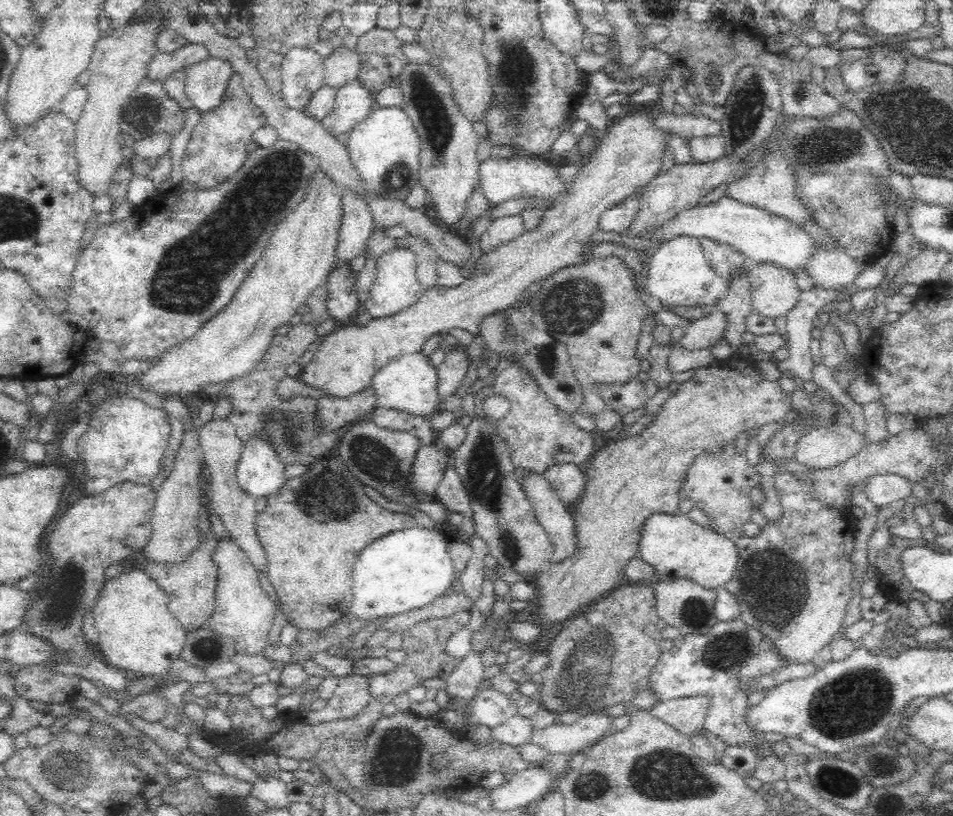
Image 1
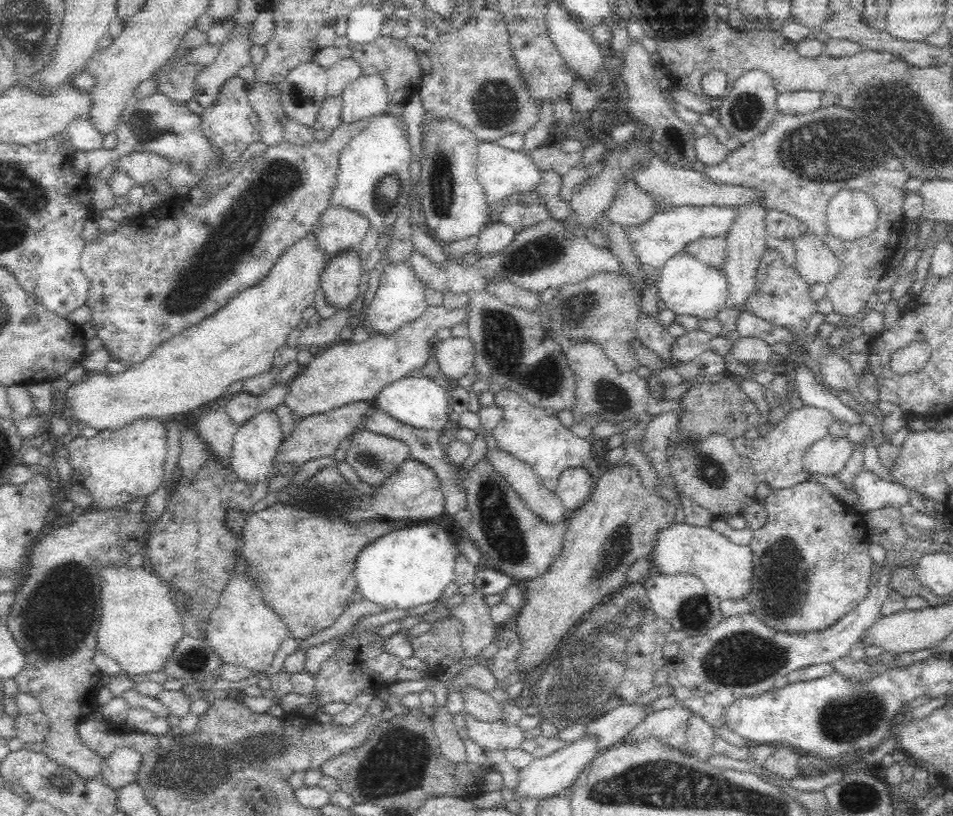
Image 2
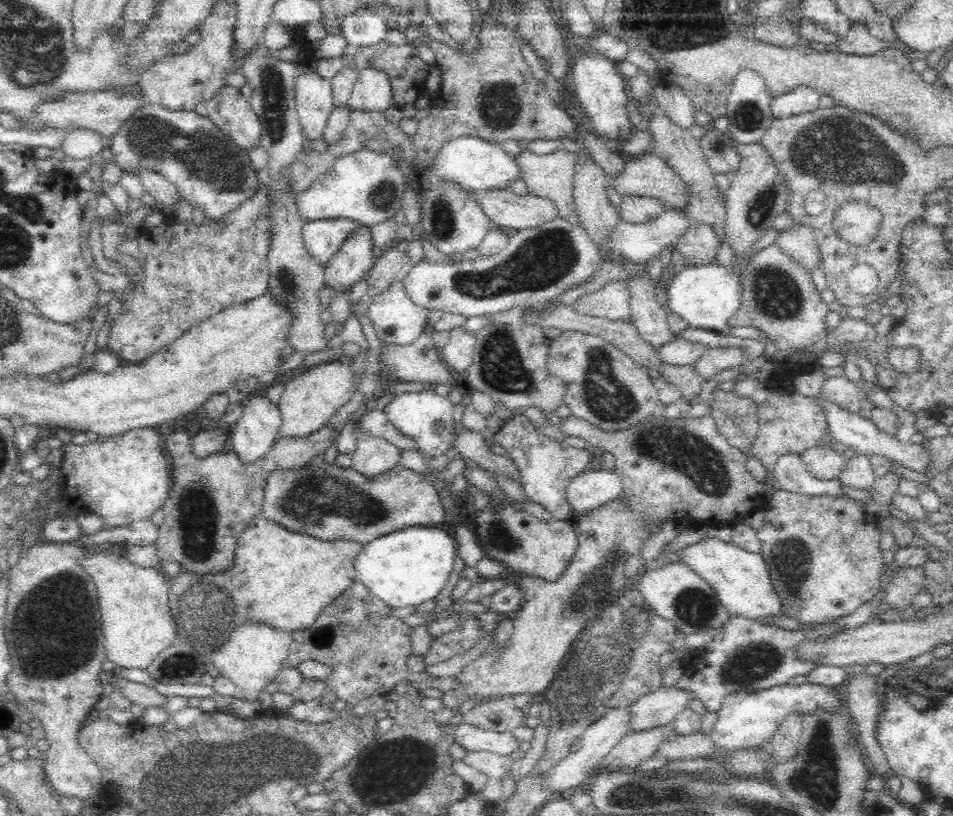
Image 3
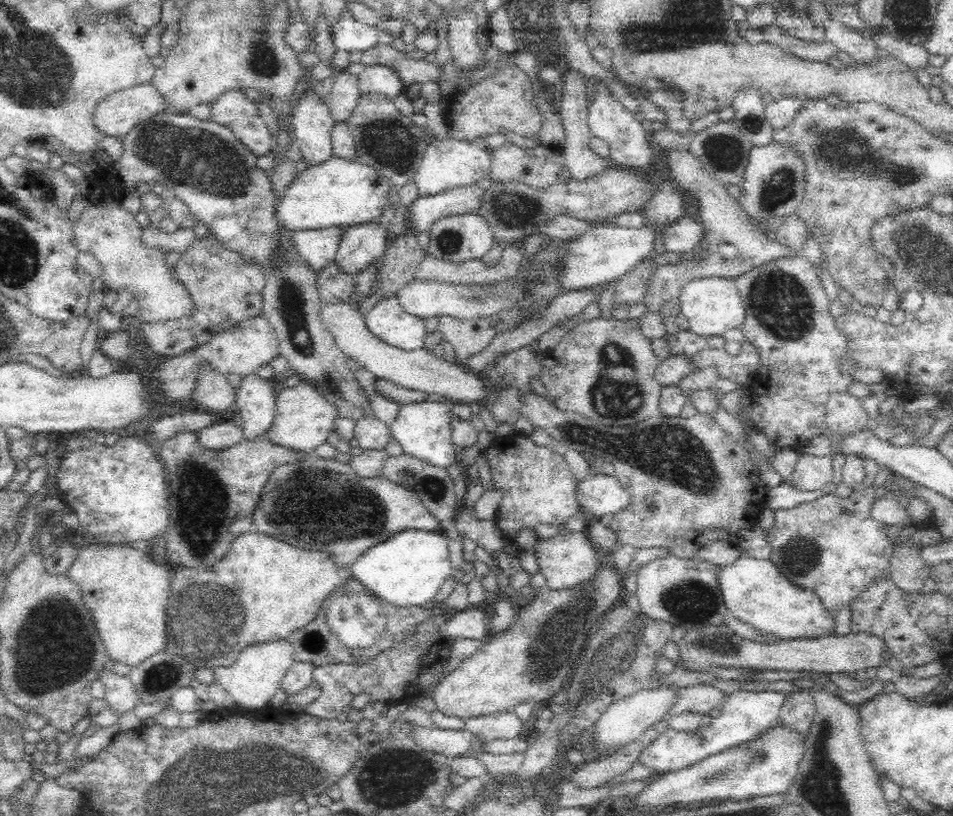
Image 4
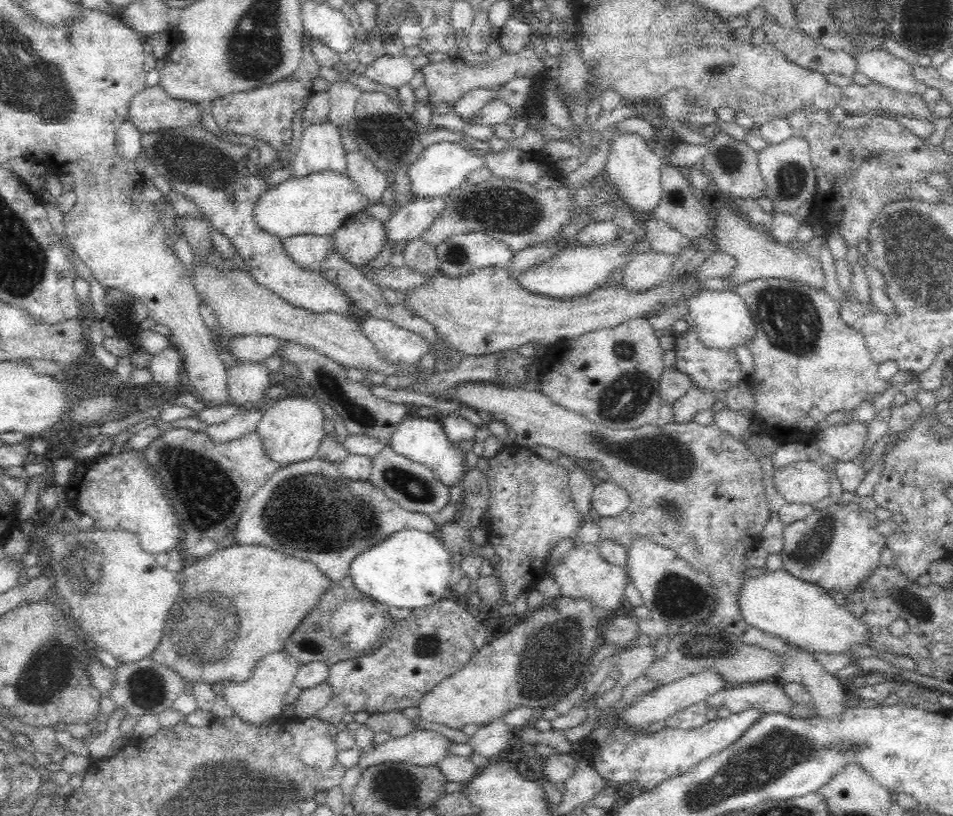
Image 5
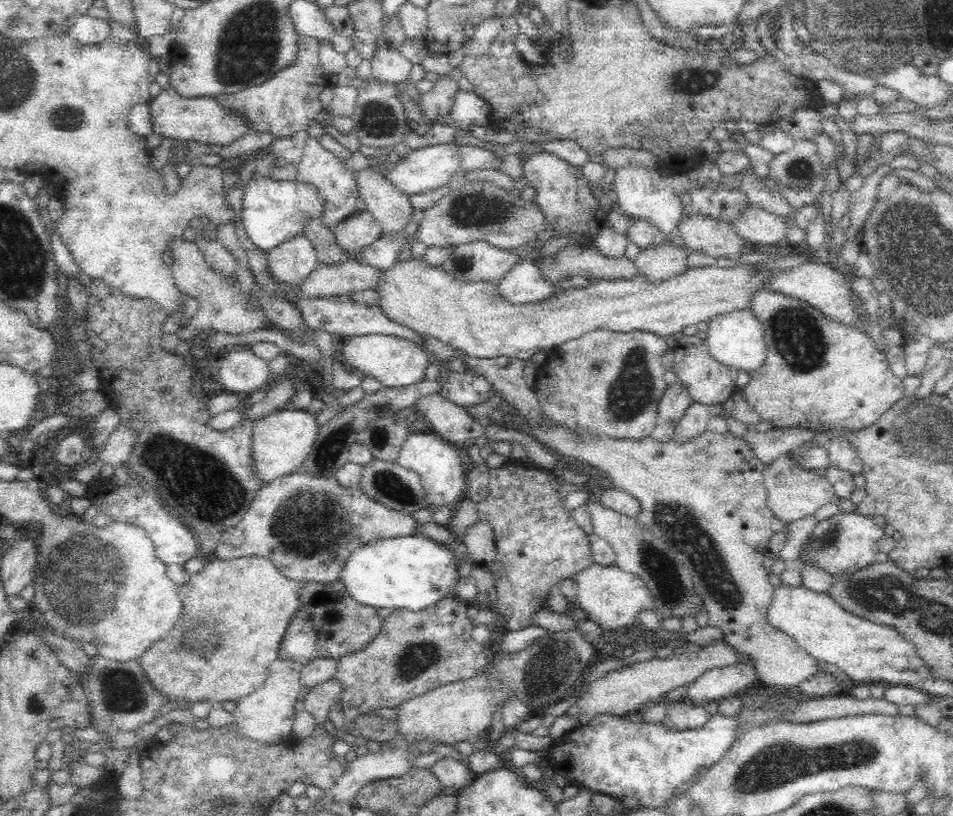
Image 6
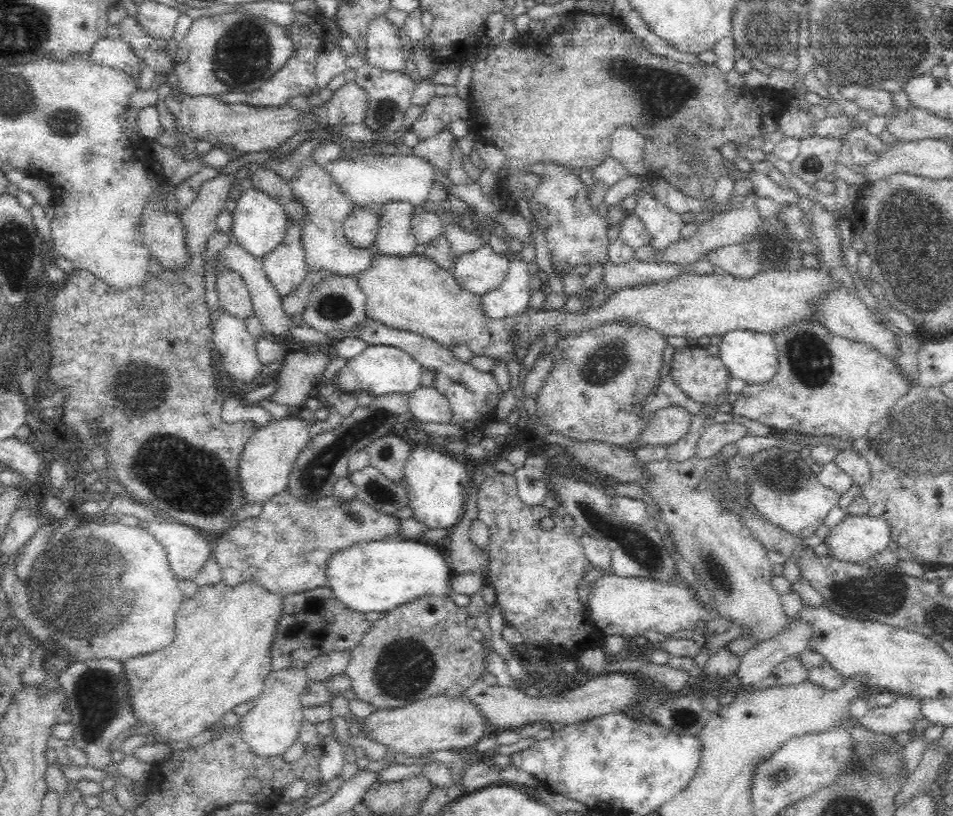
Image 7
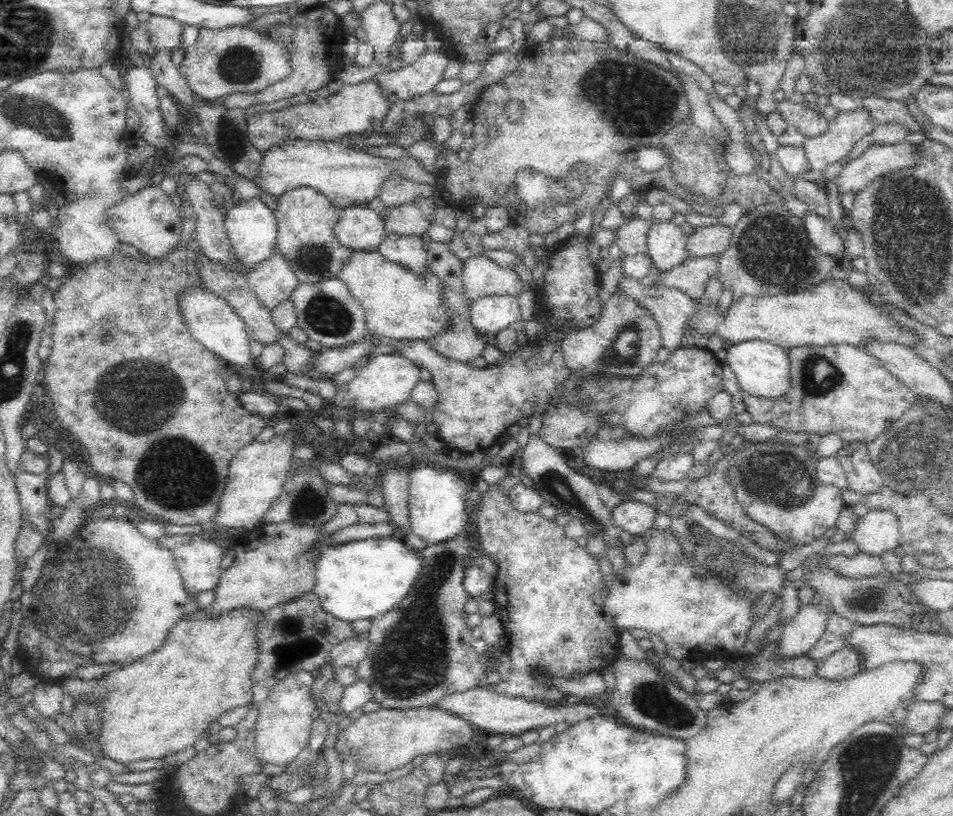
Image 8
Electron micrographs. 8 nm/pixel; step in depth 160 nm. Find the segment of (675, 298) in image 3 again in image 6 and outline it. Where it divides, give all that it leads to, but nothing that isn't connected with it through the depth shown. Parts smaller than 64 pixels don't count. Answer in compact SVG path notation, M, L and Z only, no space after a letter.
M731 309L716 313L701 328L706 332L706 347L710 355L721 364L737 371L744 370L750 375L766 360L764 330L750 309Z

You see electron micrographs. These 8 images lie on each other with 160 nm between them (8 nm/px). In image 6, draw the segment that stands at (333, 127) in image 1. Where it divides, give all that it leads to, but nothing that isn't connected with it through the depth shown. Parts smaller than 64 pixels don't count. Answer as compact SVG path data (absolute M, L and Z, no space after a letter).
M378 38L378 48L371 58L371 76L378 82L404 84L412 70L412 62L398 50L388 50L383 38Z

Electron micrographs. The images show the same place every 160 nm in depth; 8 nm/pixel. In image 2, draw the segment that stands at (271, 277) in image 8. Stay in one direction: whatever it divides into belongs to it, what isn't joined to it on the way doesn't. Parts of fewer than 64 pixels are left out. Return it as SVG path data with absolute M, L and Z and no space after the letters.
M340 205L326 209L317 226L318 243L331 258L340 252L353 251L370 230L370 220L351 208Z

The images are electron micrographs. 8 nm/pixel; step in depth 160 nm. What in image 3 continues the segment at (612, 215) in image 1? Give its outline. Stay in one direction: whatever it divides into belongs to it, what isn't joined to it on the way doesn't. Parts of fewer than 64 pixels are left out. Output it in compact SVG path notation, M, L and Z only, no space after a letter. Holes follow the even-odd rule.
M481 15L478 40L472 49L462 49L450 40L440 42L423 39L432 50L435 64L441 71L441 85L431 99L432 110L419 120L413 144L415 164L426 171L444 144L461 137L474 136L490 143L503 144L508 140L535 141L574 138L597 164L607 180L624 172L625 162L618 153L608 150L608 141L586 130L579 116L560 108L550 98L544 83L532 77L524 61L516 34L502 25L497 16ZM624 195L620 208L617 208L622 221L640 224L658 216L665 208L662 201L645 196Z

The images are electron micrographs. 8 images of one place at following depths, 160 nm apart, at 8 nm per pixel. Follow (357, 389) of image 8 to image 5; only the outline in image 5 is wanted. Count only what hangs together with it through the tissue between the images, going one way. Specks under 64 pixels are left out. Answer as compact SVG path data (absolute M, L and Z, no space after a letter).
M366 316L361 328L376 349L391 361L418 364L429 351L429 342L420 334L402 329L387 318Z

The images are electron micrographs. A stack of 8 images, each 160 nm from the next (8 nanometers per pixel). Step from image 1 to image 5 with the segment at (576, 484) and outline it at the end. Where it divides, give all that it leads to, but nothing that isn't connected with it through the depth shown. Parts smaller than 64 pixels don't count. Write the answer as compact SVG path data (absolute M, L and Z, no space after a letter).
M610 480L595 481L590 493L592 514L613 517L622 513L630 504L630 495Z

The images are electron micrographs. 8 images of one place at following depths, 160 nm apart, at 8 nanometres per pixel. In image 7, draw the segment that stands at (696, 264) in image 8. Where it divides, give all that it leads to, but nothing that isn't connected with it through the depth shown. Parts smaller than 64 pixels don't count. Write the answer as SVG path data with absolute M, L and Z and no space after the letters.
M634 258L624 264L614 264L610 260L601 261L602 282L610 291L628 288L633 285L649 282L666 281L691 270L691 265L678 266L677 264L642 261Z

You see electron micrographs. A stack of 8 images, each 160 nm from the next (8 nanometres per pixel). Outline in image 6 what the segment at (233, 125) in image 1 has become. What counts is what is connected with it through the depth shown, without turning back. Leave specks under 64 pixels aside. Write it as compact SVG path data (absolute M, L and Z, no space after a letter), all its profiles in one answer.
M300 37L296 62L284 67L270 80L258 86L248 87L231 95L216 95L215 101L226 111L242 116L252 133L268 133L276 139L290 137L298 129L316 128L323 110L318 95L330 85L330 76L319 64L319 40Z

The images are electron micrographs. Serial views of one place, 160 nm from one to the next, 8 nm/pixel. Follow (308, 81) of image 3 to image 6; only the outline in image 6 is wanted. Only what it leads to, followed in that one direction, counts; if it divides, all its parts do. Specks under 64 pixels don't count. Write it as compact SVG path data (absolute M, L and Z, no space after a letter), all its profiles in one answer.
M315 131L311 138L308 138L304 146L302 158L297 162L296 177L298 182L312 183L318 187L326 203L325 216L322 216L322 222L326 228L334 230L338 223L346 220L350 215L357 212L356 200L359 194L357 191L356 172L349 169L340 157L332 152L328 152L320 138L318 131Z

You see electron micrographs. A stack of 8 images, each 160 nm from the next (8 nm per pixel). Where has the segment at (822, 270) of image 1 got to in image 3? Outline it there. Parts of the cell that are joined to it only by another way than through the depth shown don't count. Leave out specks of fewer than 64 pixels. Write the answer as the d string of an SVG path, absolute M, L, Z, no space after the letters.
M794 224L790 230L781 232L775 243L810 275L821 262L818 241L811 226Z

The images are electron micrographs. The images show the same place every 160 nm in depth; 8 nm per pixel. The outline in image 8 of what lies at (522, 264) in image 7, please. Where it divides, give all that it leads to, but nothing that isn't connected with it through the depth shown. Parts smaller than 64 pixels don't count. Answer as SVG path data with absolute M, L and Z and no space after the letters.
M518 295L481 296L471 302L469 313L475 331L492 336L510 328L519 320Z

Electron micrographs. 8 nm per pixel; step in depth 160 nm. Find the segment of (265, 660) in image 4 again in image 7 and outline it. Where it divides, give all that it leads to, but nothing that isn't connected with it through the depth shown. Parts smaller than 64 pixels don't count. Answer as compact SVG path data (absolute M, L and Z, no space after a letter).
M303 668L272 669L265 678L264 688L254 702L254 708L242 715L239 727L244 742L252 752L262 756L284 754L299 738L304 721L304 707L300 703L300 694L309 684Z

